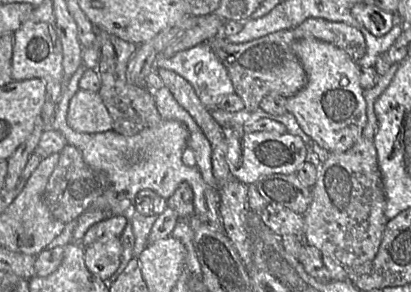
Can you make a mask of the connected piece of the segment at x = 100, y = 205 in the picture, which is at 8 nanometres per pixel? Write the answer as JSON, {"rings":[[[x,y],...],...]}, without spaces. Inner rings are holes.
{"rings":[[[82,64],[70,78],[66,91],[57,103],[52,128],[65,137],[67,144],[79,149],[89,167],[106,175],[108,187],[90,204],[87,210],[103,211],[106,213],[106,218],[117,215],[125,216],[132,224],[133,256],[137,258],[148,245],[151,228],[159,216],[154,213],[143,216],[135,211],[134,202],[139,191],[151,189],[157,195],[168,199],[180,183],[186,182],[193,192],[195,214],[206,222],[205,185],[217,187],[210,162],[211,146],[193,118],[166,87],[158,89],[153,95],[162,118],[156,126],[144,128],[132,136],[117,134],[113,130],[94,134],[73,130],[67,124],[67,111],[71,98],[79,89],[79,81],[85,70],[86,67]],[[186,148],[193,151],[197,167],[190,167],[183,163],[182,155]]]}

